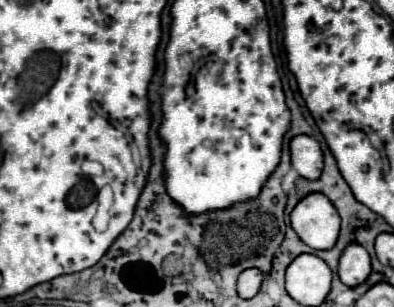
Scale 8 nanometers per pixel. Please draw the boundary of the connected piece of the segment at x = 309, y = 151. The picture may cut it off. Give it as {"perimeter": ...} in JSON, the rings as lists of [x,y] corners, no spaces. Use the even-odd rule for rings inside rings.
{"perimeter":[[[296,136],[290,142],[292,168],[306,180],[318,180],[324,168],[324,158],[318,142],[312,136]]]}

